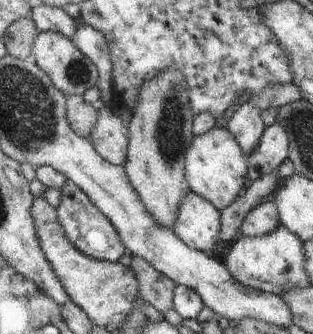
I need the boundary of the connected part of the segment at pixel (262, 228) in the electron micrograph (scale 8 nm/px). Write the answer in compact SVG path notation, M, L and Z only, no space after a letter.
M274 201L262 202L244 216L241 235L260 237L275 232L281 225L280 212Z

